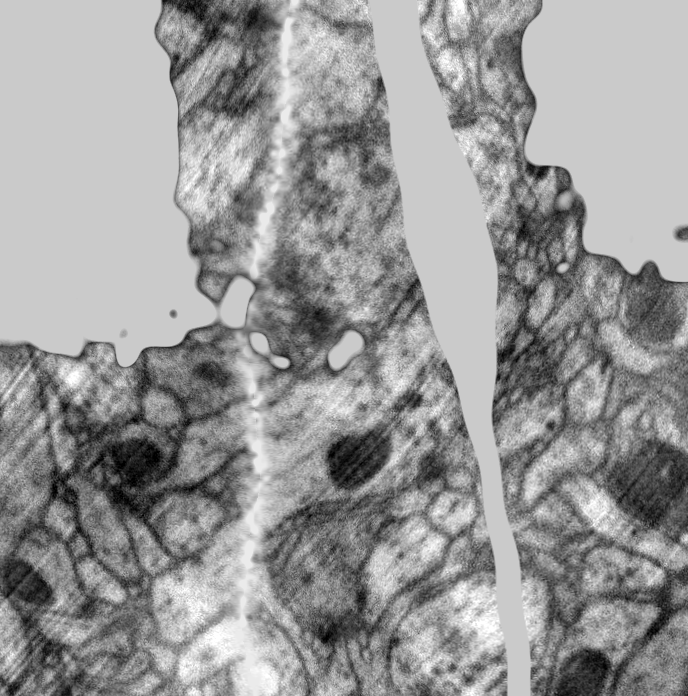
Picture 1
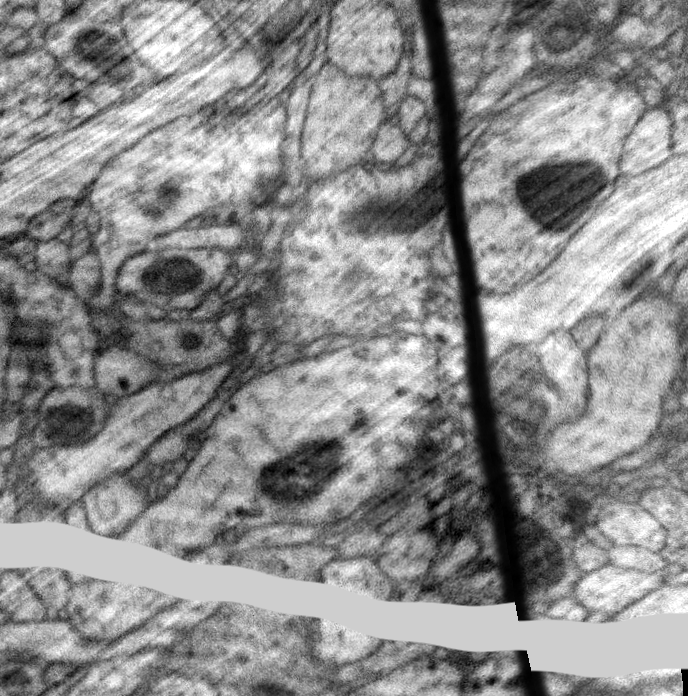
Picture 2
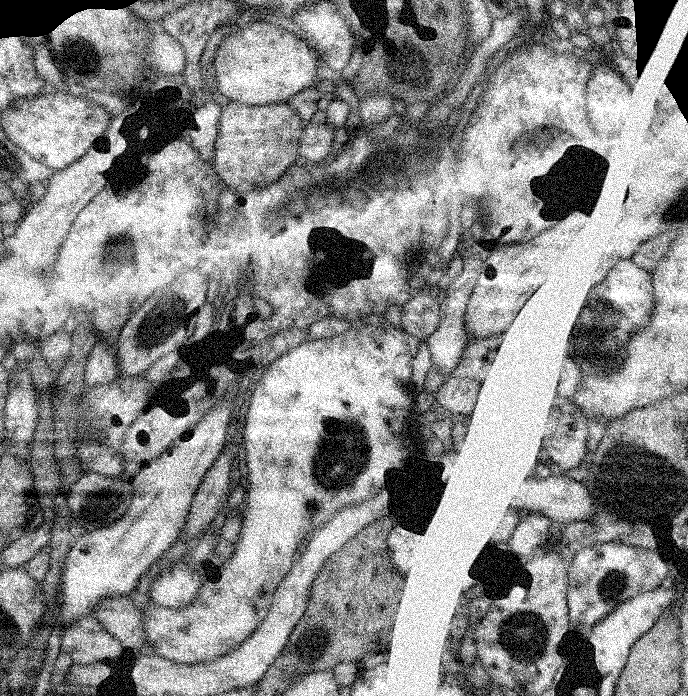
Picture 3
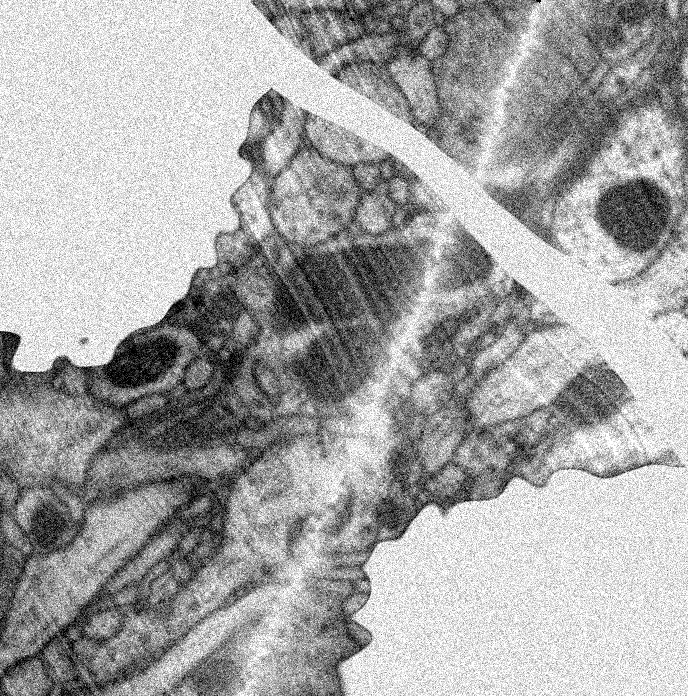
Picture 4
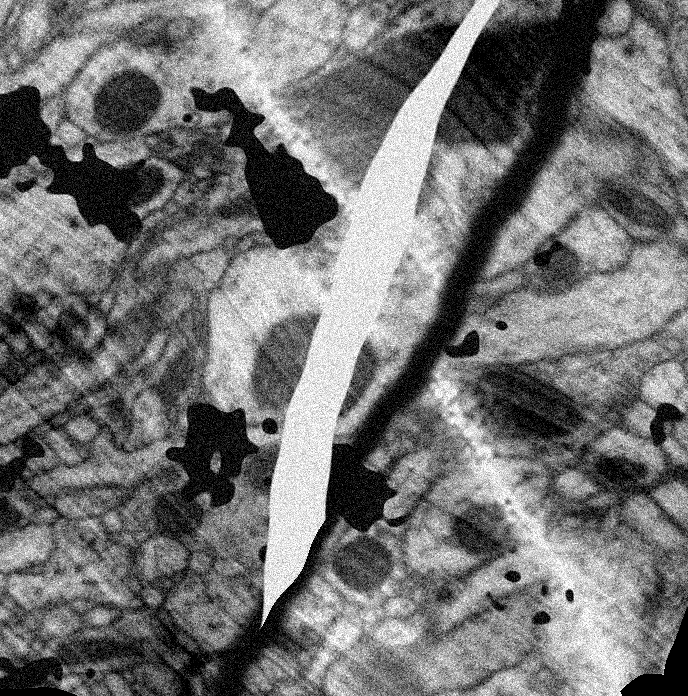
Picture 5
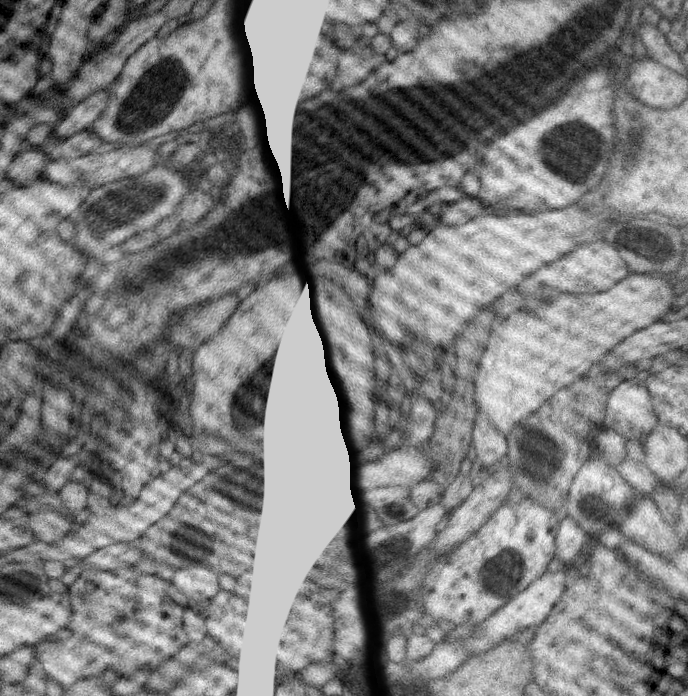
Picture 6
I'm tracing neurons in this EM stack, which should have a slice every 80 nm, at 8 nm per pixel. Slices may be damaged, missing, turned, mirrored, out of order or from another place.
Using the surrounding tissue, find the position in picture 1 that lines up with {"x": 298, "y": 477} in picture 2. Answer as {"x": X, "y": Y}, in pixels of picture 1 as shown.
{"x": 365, "y": 449}

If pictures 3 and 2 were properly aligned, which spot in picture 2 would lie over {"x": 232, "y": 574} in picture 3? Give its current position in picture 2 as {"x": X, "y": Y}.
{"x": 154, "y": 520}

